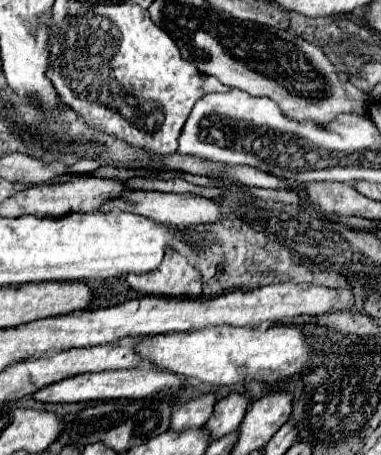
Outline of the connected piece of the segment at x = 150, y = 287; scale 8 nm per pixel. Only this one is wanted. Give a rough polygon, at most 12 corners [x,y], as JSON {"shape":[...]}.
{"shape":[[179,252],[159,272],[127,276],[133,290],[169,298],[201,296],[201,274]]}

